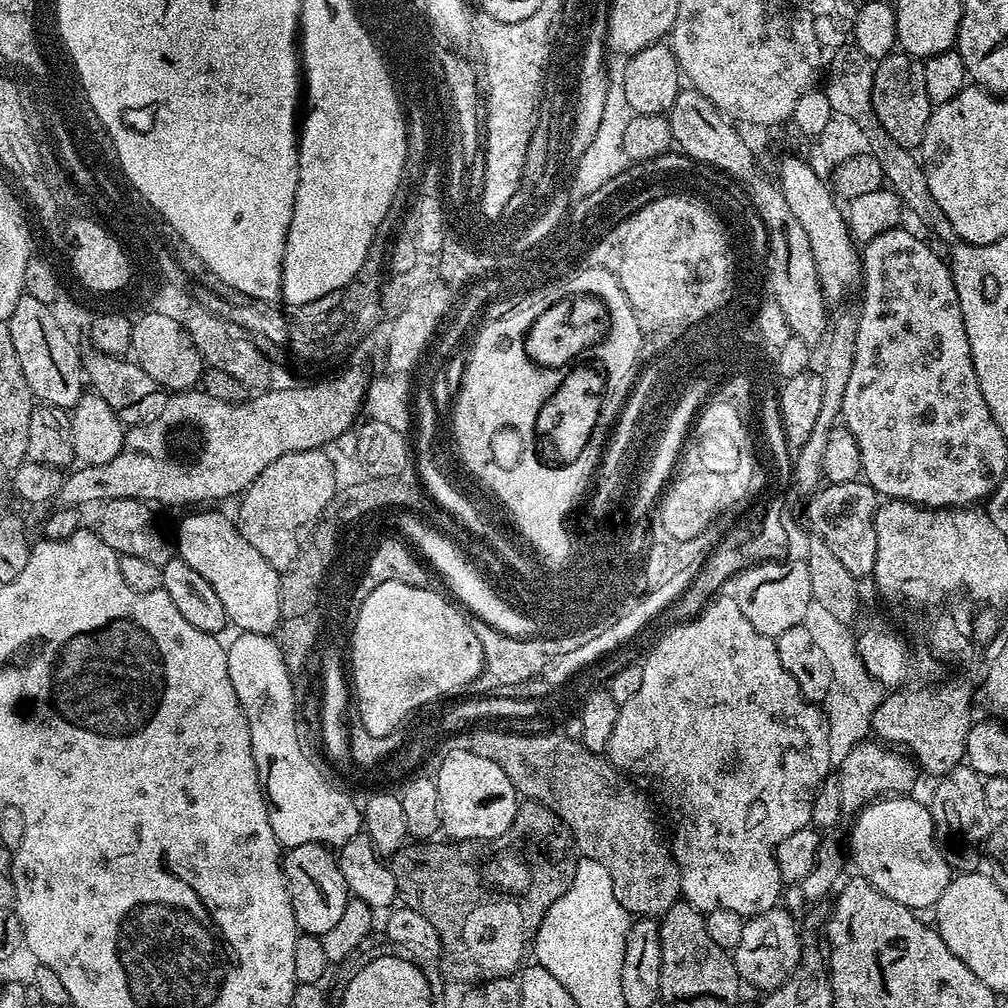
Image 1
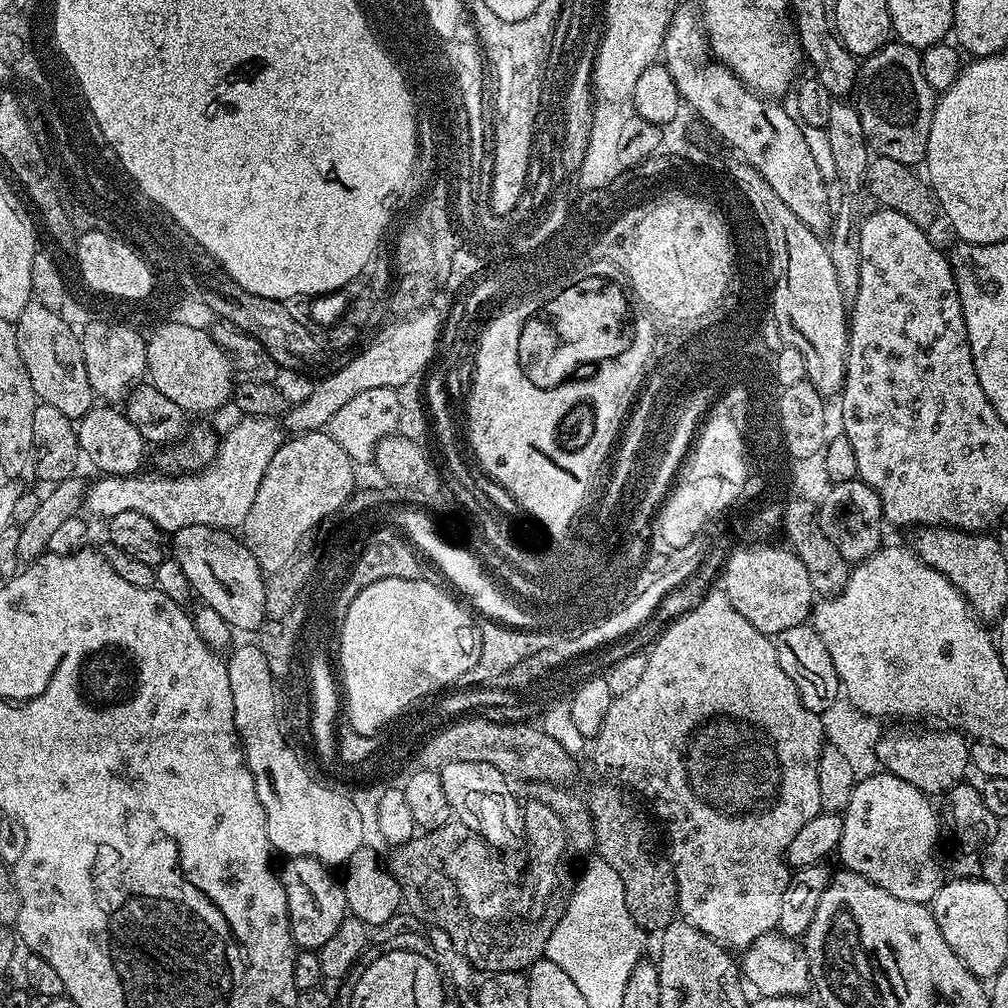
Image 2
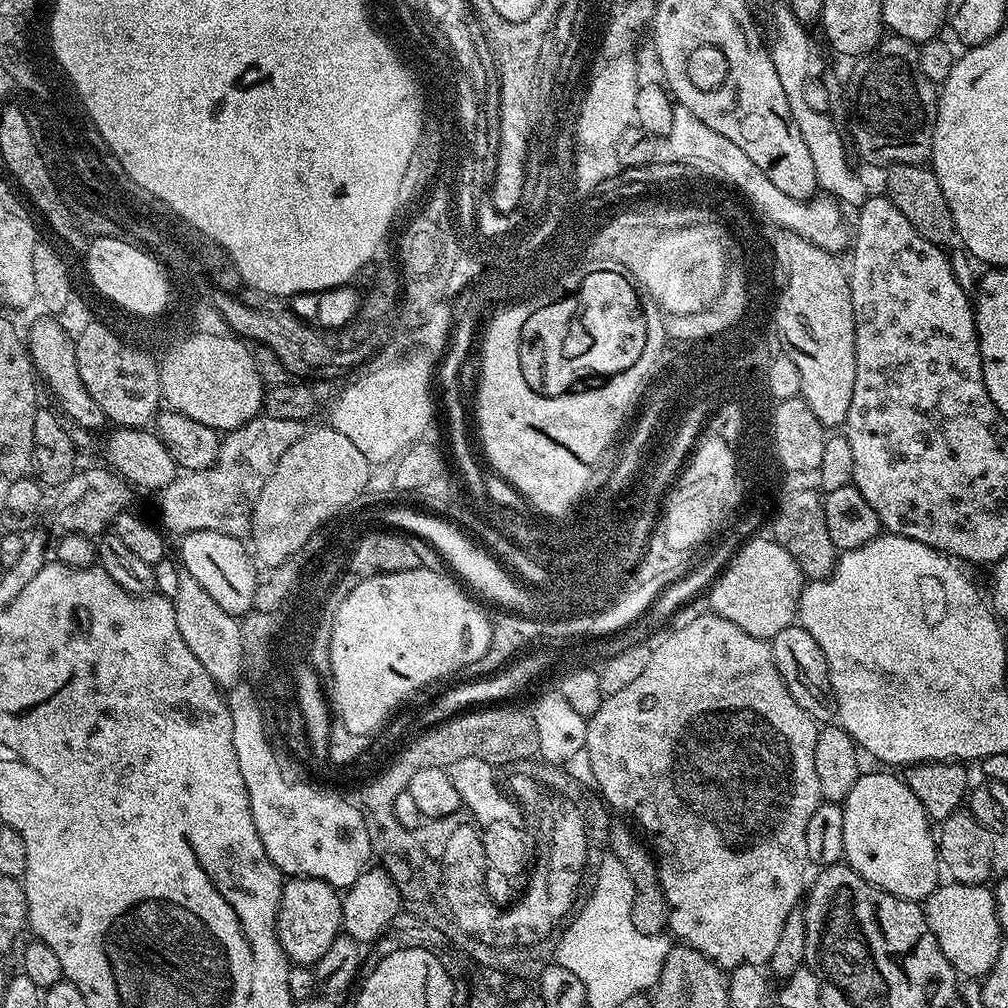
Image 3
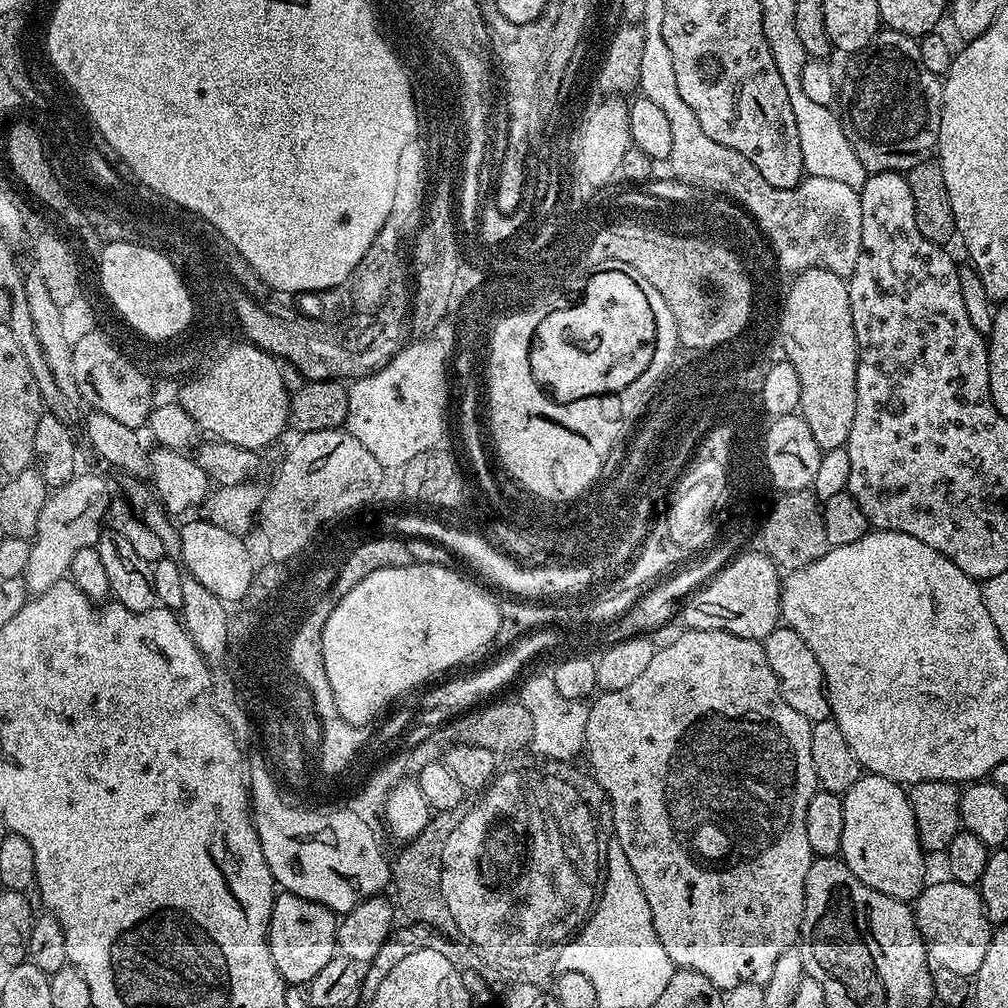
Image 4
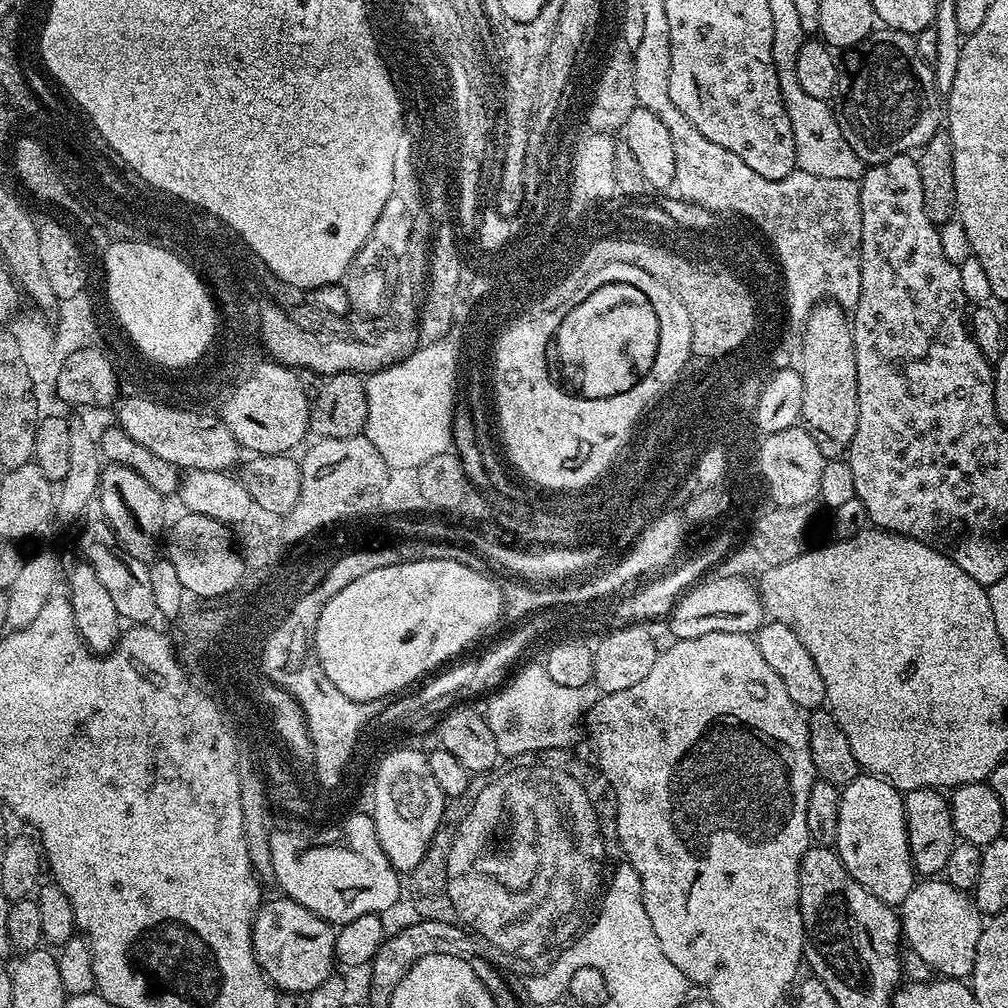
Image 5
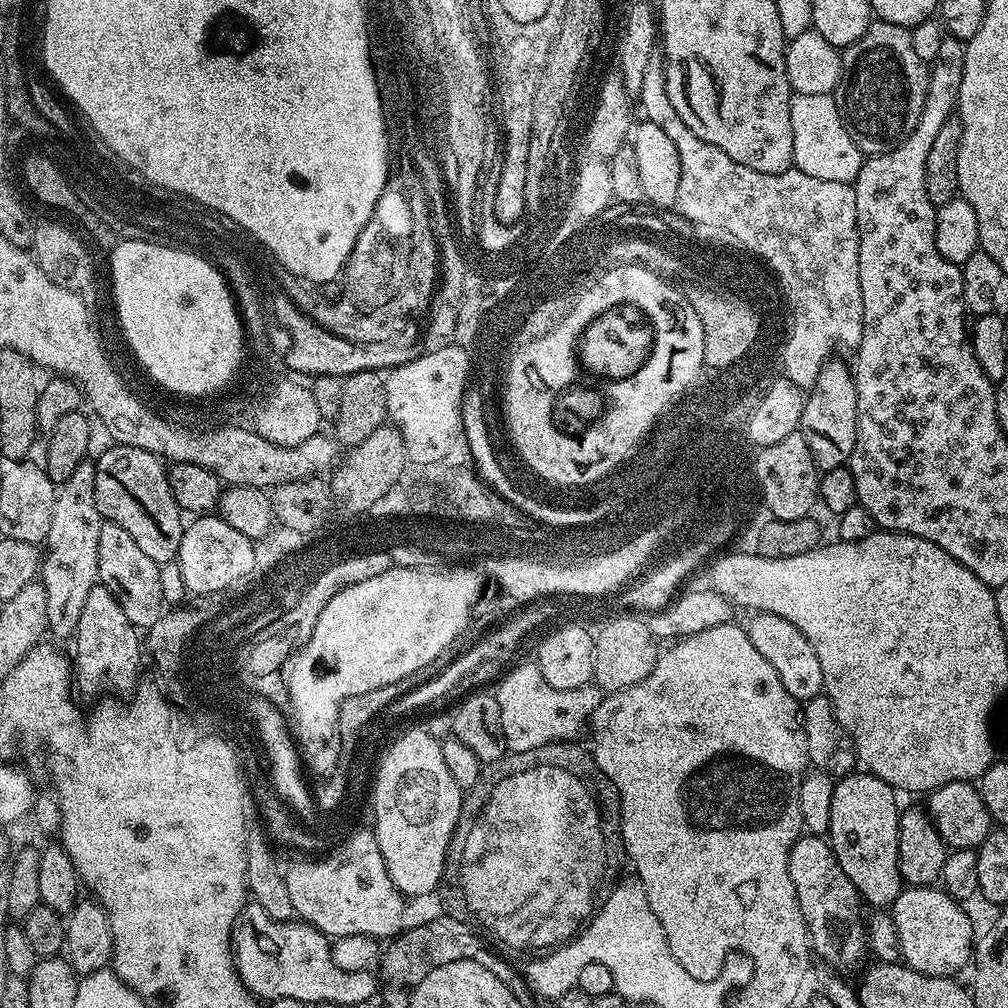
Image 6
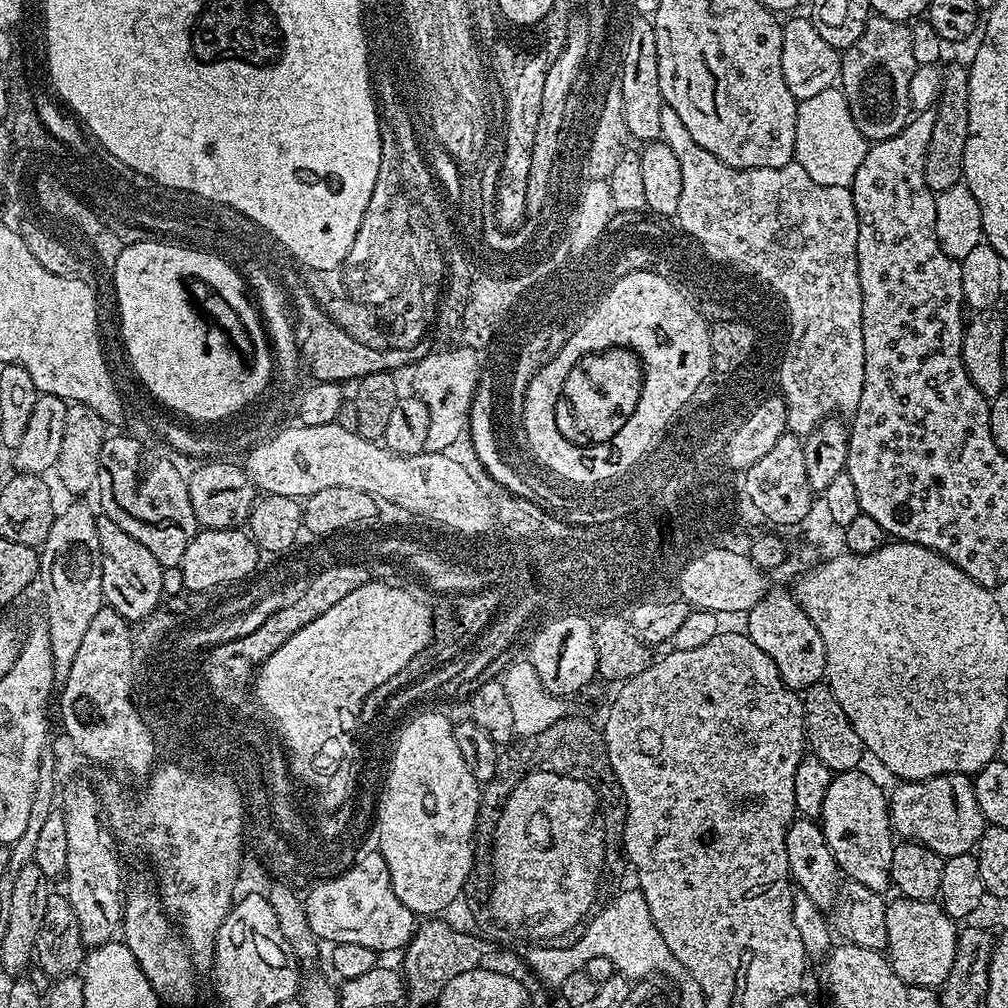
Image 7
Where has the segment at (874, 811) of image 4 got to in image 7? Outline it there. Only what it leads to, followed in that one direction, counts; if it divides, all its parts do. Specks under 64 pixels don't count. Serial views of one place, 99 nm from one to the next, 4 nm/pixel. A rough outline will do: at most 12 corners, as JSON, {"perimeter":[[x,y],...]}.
{"perimeter":[[864,770],[833,775],[818,817],[841,873],[892,882],[889,797]]}

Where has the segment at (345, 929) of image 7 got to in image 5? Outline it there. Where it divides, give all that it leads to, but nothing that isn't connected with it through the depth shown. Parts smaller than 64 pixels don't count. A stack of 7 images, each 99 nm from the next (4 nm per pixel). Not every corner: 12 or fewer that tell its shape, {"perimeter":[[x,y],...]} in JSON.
{"perimeter":[[374,822],[280,833],[287,899],[343,926],[385,914],[402,876]]}

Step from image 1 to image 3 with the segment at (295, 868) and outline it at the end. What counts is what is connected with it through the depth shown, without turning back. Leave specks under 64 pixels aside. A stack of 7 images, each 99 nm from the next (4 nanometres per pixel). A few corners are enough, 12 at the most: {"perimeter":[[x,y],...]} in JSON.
{"perimeter":[[285,879],[276,933],[296,966],[314,966],[341,935],[341,893]]}

